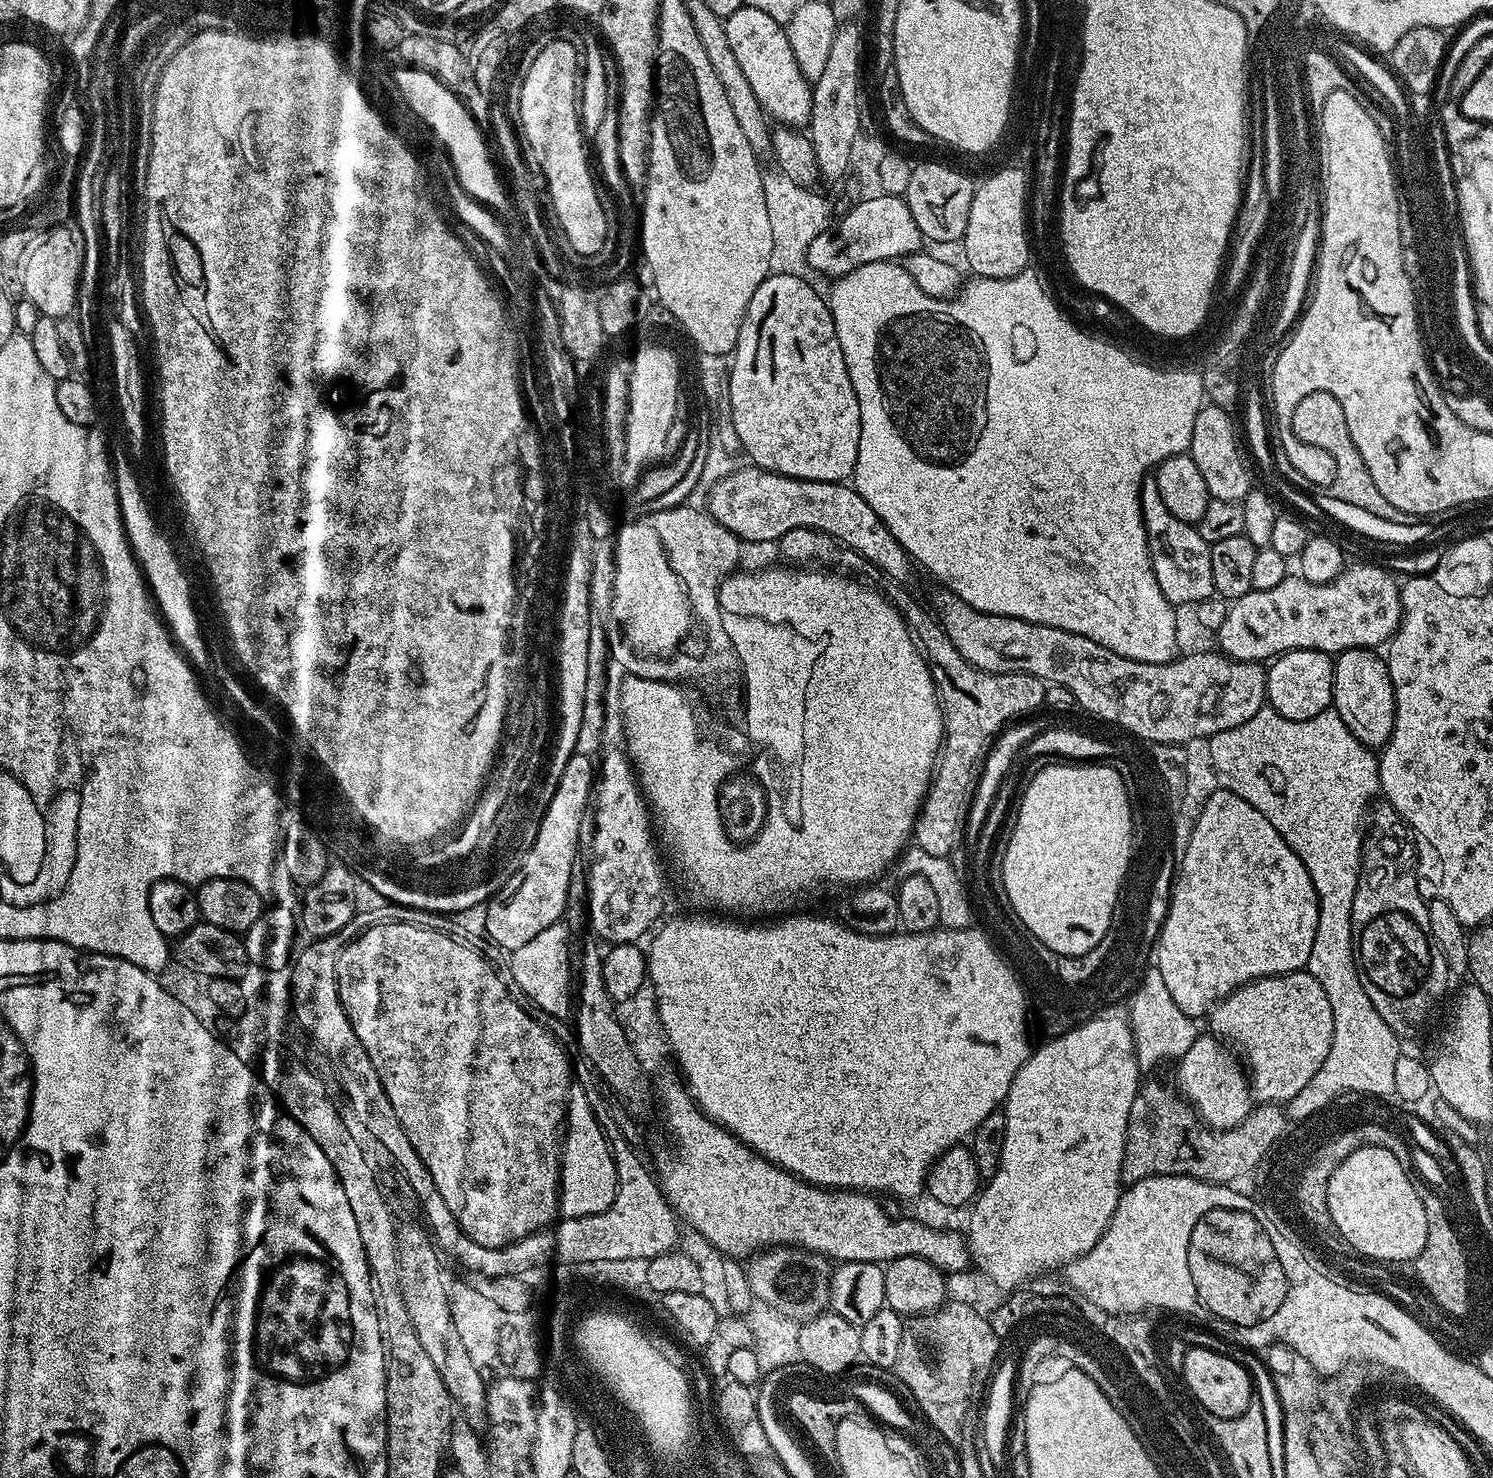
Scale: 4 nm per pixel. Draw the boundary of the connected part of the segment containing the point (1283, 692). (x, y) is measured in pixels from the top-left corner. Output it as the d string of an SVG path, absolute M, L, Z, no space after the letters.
M1302 650L1283 652L1267 665L1267 707L1273 708L1282 718L1305 720L1332 708L1332 683L1334 682L1334 660L1327 652Z

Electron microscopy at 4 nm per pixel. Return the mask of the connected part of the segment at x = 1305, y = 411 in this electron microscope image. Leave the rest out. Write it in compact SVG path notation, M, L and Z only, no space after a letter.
M1314 391L1313 394L1308 394L1305 398L1302 398L1302 401L1298 402L1298 406L1294 408L1291 429L1294 430L1295 437L1299 441L1310 446L1317 446L1334 458L1336 466L1334 482L1329 484L1326 489L1330 497L1359 506L1379 516L1379 518L1386 518L1391 522L1398 524L1417 523L1418 518L1414 514L1398 510L1397 507L1387 502L1382 492L1378 490L1374 478L1371 478L1367 466L1362 462L1361 452L1355 446L1353 438L1350 437L1342 404L1338 402L1338 398L1335 398L1334 395L1328 391Z

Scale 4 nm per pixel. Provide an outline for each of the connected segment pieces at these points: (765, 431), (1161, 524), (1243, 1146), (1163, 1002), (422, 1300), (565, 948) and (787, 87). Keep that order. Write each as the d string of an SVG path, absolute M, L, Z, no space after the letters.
M769 274L754 290L754 298L750 298L750 306L746 306L744 321L736 339L736 346L731 353L732 373L727 373L730 406L734 418L734 430L738 430L741 449L746 453L753 465L765 468L768 472L776 472L780 476L789 476L799 480L814 482L844 482L849 479L858 458L858 438L860 437L860 407L858 394L854 394L854 382L850 382L850 370L846 370L846 358L842 354L842 346L838 342L838 334L834 326L832 310L827 299L824 300L807 284L804 276L790 274Z
M1145 479L1140 491L1140 505L1144 529L1148 535L1148 553L1154 570L1154 578L1158 578L1158 590L1166 594L1166 598L1174 606L1188 604L1194 606L1214 595L1214 570L1210 570L1210 554L1212 545L1202 538L1199 527L1182 522L1182 518L1174 518L1170 510L1166 510L1166 502L1162 502L1160 487L1155 479Z
M1156 1080L1141 1083L1134 1106L1130 1106L1120 1175L1125 1185L1137 1184L1148 1176L1189 1176L1195 1180L1207 1180L1209 1184L1221 1184L1224 1176L1243 1169L1250 1152L1268 1147L1286 1120L1281 1105L1261 1103L1253 1107L1252 1113L1237 1128L1217 1130L1208 1127L1197 1116L1196 1109L1183 1095L1173 1092Z
M1155 964L1149 965L1143 972L1140 983L1131 995L1132 1004L1128 1009L1131 1022L1132 1037L1134 1038L1136 1060L1141 1071L1148 1072L1156 1064L1173 1058L1184 1056L1200 1035L1196 1028L1195 1019L1179 1010L1170 990L1163 981L1162 972Z
M410 1220L397 1223L396 1257L399 1288L402 1290L406 1314L410 1314L410 1322L414 1326L414 1334L418 1334L418 1342L422 1342L422 1350L426 1350L430 1362L434 1362L434 1370L442 1374L442 1382L446 1382L446 1390L451 1394L455 1407L464 1411L463 1419L468 1427L479 1429L488 1418L488 1390L483 1376L485 1373L474 1364L474 1358L462 1344L456 1325L457 1317L450 1312L450 1305L444 1294L441 1281L444 1268L440 1263L439 1251L421 1223L419 1225Z
M564 922L546 926L546 930L542 930L542 934L537 934L534 942L526 942L526 946L518 946L518 950L510 954L512 984L531 1003L546 1010L546 1014L554 1014L561 1018L569 1015L570 1005L574 1000L570 991L570 985L573 983L574 948L572 952L571 946L568 945L568 931L570 931L569 925Z
M745 6L726 17L724 29L726 39L734 49L734 58L738 58L738 66L742 66L742 74L746 74L750 81L765 116L773 121L776 119L777 125L793 130L803 129L812 113L813 85L802 74L794 58L794 50L790 50L785 25L770 18L770 14L763 10Z

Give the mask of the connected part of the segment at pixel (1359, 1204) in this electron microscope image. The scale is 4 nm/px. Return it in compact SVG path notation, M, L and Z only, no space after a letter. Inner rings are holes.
M1364 1148L1356 1150L1339 1166L1333 1175L1333 1208L1332 1216L1346 1230L1350 1242L1373 1252L1372 1261L1396 1260L1403 1262L1416 1258L1426 1246L1426 1210L1422 1210L1422 1198L1418 1198L1418 1190L1414 1180L1408 1177L1405 1161L1395 1151L1382 1148Z

